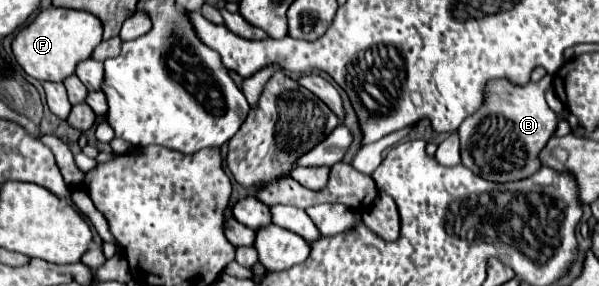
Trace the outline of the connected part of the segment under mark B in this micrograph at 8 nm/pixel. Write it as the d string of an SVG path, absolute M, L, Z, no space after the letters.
M547 75L539 83L509 83L509 79L493 79L485 85L483 105L465 119L457 133L461 141L461 163L483 179L505 183L533 175L541 169L537 159L549 137L555 133L557 115L545 101L545 89L551 87Z

